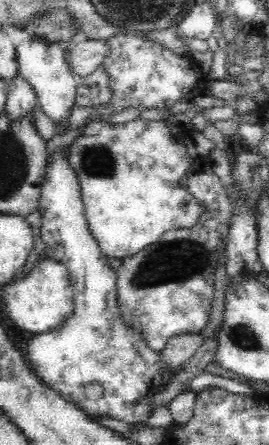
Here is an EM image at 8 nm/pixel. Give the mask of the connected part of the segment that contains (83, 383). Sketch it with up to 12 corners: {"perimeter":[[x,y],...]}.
{"perimeter":[[67,148],[39,231],[74,308],[26,343],[44,384],[95,420],[148,422],[168,371],[119,319],[116,271]]}

